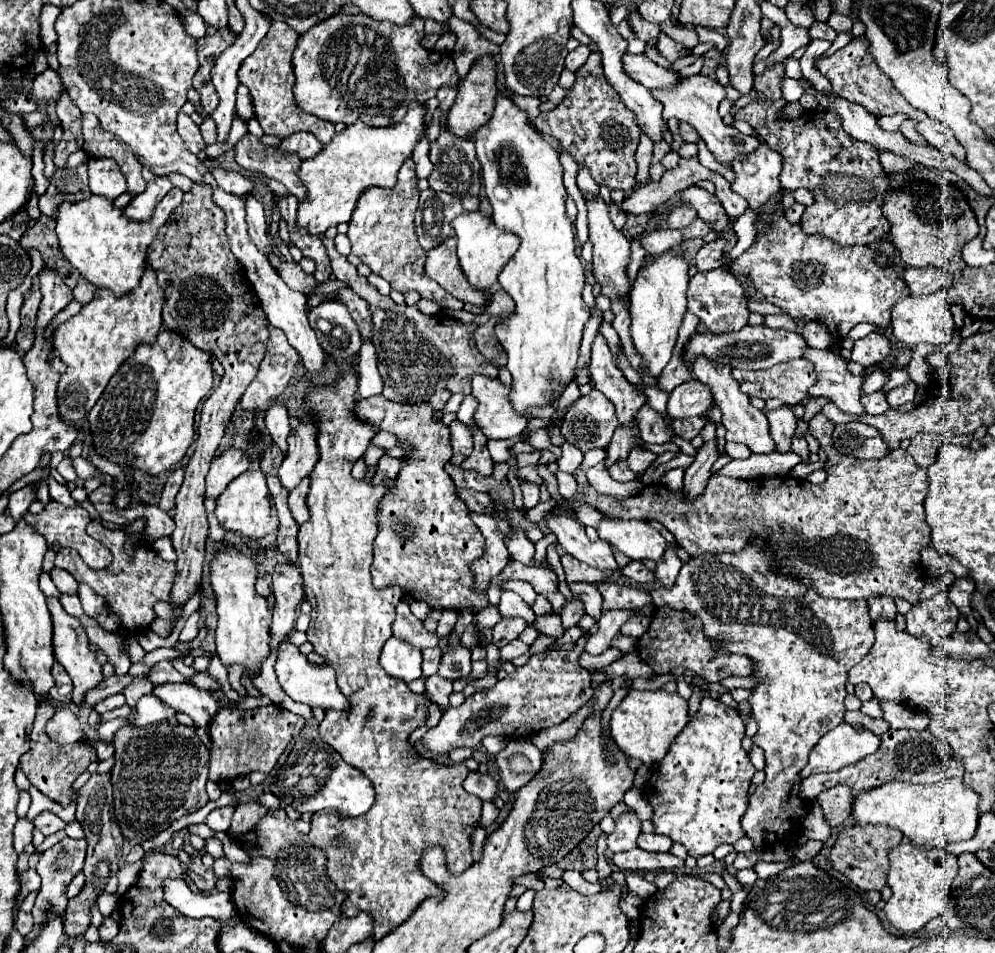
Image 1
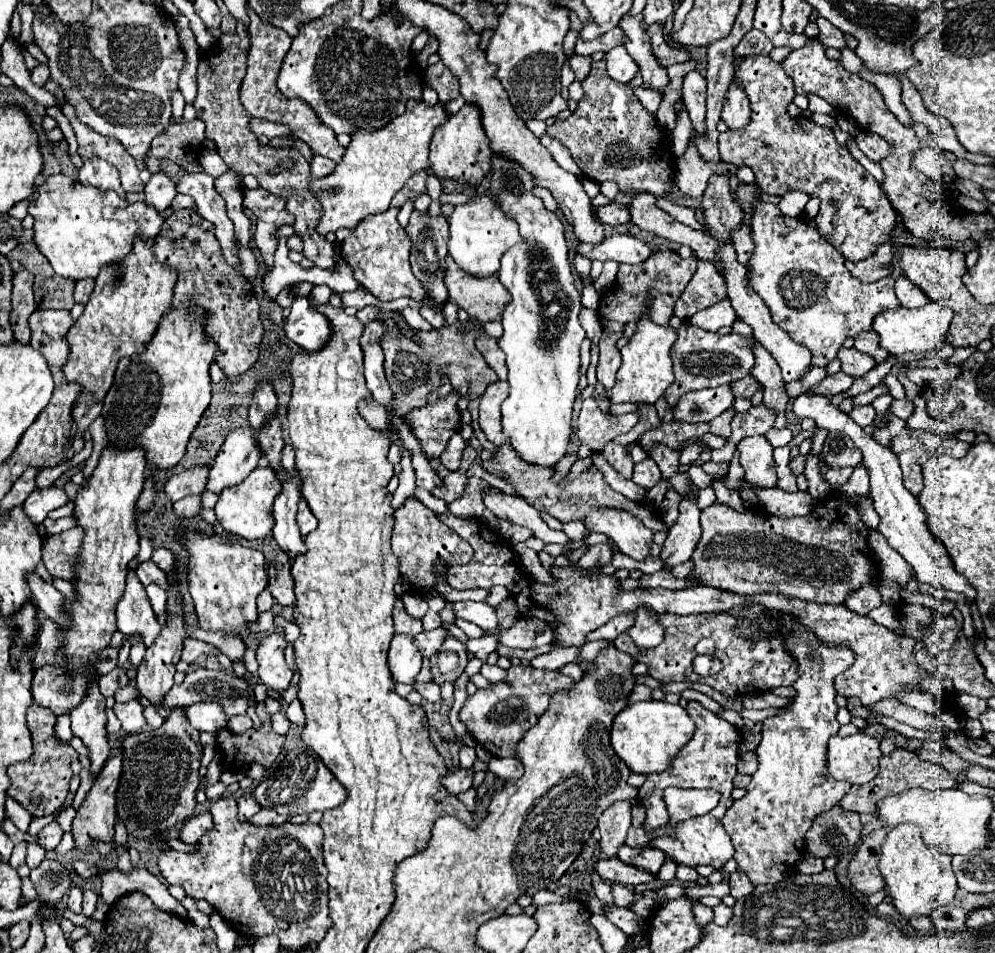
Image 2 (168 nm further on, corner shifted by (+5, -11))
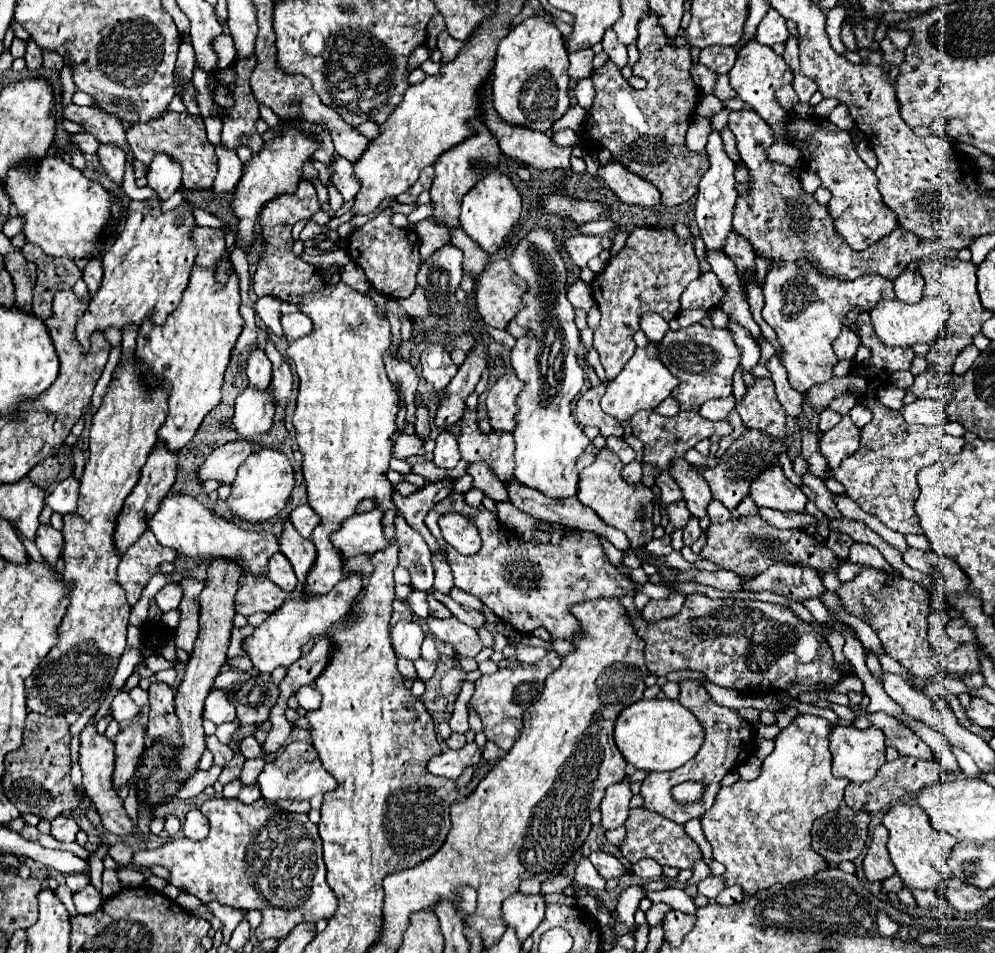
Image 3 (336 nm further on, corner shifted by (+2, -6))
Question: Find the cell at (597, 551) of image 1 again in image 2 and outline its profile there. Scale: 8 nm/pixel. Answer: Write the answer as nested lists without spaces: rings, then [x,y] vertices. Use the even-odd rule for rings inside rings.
[[[491,489],[491,491],[483,491],[483,503],[493,515],[529,527],[535,533],[535,537],[543,539],[545,543],[559,543],[559,545],[571,543],[563,531],[549,529],[549,525],[541,519],[539,511],[527,505],[527,501],[523,501],[517,495],[507,495],[503,491]]]

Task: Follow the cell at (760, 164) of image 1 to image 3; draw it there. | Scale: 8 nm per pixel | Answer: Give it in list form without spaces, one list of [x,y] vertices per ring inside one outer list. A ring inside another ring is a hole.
[[[772,260],[768,266],[768,274],[764,278],[764,300],[766,306],[762,310],[764,320],[776,330],[778,334],[778,342],[784,348],[784,356],[782,356],[782,364],[788,370],[788,382],[792,388],[796,388],[798,392],[810,390],[816,384],[824,384],[826,380],[832,378],[832,368],[838,362],[834,358],[834,350],[832,350],[832,342],[840,336],[840,330],[844,328],[842,318],[852,310],[858,308],[860,312],[870,312],[880,300],[886,298],[896,298],[894,294],[894,282],[888,278],[882,278],[878,274],[864,274],[858,276],[856,280],[838,280],[828,276],[826,272],[822,272],[814,262],[778,262]]]

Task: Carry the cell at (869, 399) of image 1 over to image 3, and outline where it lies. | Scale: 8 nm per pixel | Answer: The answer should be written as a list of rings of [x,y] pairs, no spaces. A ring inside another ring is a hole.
[[[858,404],[858,406],[854,406],[854,408],[850,410],[850,418],[854,420],[854,424],[856,424],[858,428],[862,428],[862,426],[868,424],[868,420],[872,418],[872,412],[870,412],[866,406]]]

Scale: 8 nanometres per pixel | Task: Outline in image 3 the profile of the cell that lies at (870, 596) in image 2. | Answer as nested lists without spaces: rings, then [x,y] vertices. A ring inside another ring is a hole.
[[[844,562],[842,568],[838,568],[838,580],[840,580],[840,582],[854,580],[854,576],[858,576],[860,572],[862,572],[862,566],[852,564],[852,562]]]

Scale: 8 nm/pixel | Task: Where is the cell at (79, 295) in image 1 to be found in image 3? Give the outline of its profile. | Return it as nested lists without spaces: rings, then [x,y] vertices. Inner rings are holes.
[[[94,258],[86,264],[86,268],[82,272],[84,272],[84,282],[86,282],[90,294],[94,294],[100,288],[100,282],[102,282],[102,262]]]

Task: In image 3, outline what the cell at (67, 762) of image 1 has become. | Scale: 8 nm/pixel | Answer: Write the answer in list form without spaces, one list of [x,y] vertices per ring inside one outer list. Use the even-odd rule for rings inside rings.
[[[28,712],[26,728],[24,728],[24,744],[22,750],[6,754],[4,766],[6,772],[2,776],[2,786],[10,802],[24,814],[36,814],[44,820],[54,820],[56,816],[74,808],[82,796],[70,784],[70,736],[68,724],[62,714],[46,718],[36,712]]]

